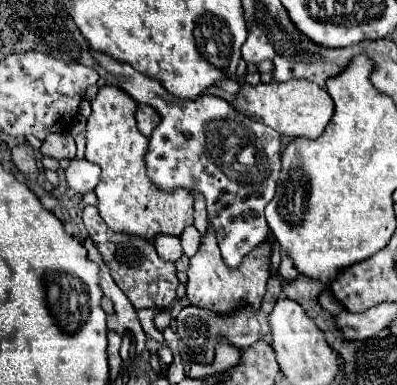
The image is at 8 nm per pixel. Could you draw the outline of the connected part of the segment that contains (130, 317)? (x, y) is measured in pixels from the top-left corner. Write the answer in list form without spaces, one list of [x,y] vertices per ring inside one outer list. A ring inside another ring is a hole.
[[[90,242],[90,244],[84,244],[86,250],[88,250],[88,258],[100,266],[100,287],[104,296],[108,296],[112,302],[114,302],[114,314],[110,314],[106,318],[106,324],[108,324],[108,330],[114,330],[118,334],[124,334],[126,330],[132,330],[134,336],[136,336],[136,343],[134,346],[134,352],[136,356],[139,356],[145,350],[145,343],[147,340],[146,335],[142,332],[140,322],[136,318],[136,310],[134,306],[130,304],[130,300],[120,292],[120,288],[116,288],[113,279],[111,278],[109,268],[104,264],[100,252],[96,250],[96,246]]]

